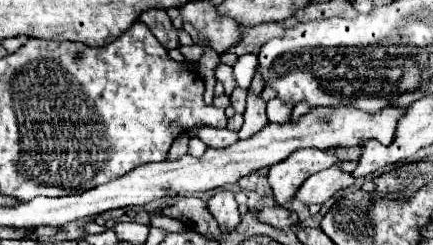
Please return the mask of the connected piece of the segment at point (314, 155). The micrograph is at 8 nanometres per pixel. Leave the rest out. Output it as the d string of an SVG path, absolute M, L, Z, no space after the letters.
M308 148L308 150L292 152L286 160L274 164L270 168L268 182L270 182L270 188L274 192L276 204L282 206L282 204L290 202L294 198L294 194L298 192L298 188L302 186L302 182L310 174L326 170L334 162L338 162L338 158L336 158L334 152Z

